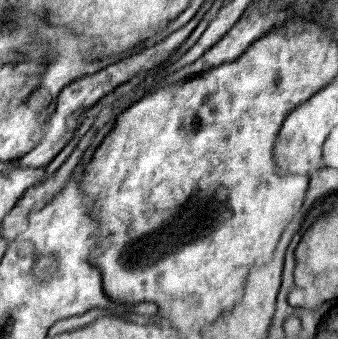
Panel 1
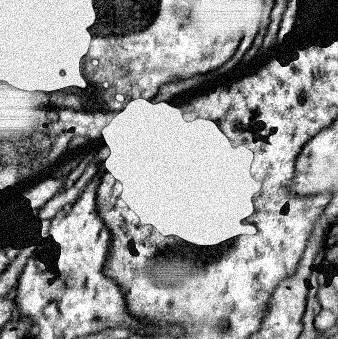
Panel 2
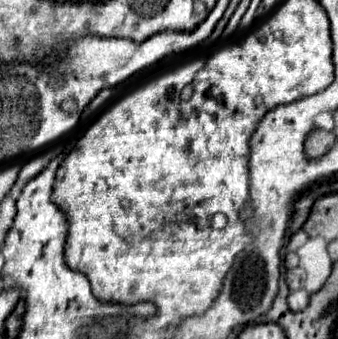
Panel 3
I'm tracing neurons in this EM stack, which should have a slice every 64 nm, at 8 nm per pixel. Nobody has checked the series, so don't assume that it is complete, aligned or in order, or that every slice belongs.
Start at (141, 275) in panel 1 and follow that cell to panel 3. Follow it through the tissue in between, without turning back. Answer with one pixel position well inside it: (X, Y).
(135, 194)

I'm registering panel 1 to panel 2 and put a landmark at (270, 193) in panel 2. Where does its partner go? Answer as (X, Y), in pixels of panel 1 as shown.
(248, 179)

